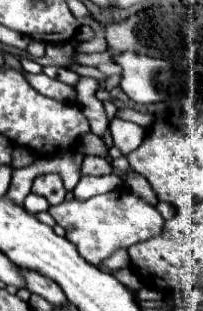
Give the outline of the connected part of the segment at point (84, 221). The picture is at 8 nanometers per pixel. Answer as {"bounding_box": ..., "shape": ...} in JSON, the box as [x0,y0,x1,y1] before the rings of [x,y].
{"bounding_box":[49,186,165,274],"shape":[[[127,186],[115,188],[101,196],[93,196],[89,200],[77,200],[77,198],[63,200],[61,204],[51,206],[49,210],[57,210],[57,224],[65,226],[67,230],[65,236],[77,246],[79,254],[87,262],[109,274],[113,274],[113,271],[105,271],[101,266],[101,260],[109,258],[113,252],[121,248],[129,248],[137,242],[155,238],[165,230],[163,228],[165,220],[159,214],[159,210],[153,204],[145,202],[141,196],[133,194]]]}

